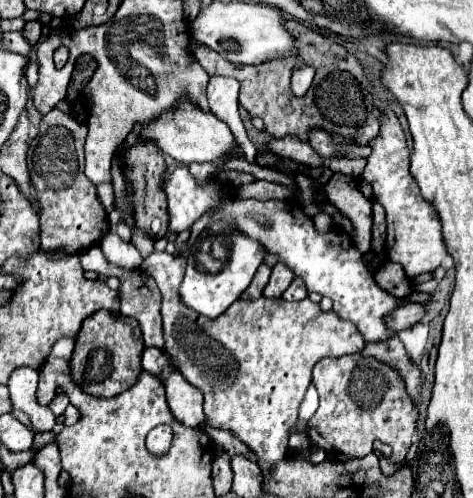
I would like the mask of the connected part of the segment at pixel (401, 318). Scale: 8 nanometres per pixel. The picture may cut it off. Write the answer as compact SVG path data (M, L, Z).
M404 303L400 305L400 309L396 309L396 313L392 313L392 317L388 317L388 325L394 331L402 331L420 323L424 315L426 315L426 307L422 303Z

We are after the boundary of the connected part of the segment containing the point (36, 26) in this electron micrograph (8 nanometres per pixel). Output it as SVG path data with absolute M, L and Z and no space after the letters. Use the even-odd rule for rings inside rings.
M28 21L28 25L24 27L24 35L28 37L28 41L32 43L38 43L40 35L42 35L42 21Z

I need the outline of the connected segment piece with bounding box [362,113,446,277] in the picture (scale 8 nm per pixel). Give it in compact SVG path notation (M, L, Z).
M382 113L380 123L382 129L380 135L370 143L374 151L368 157L368 165L362 177L372 185L376 201L386 209L386 249L390 261L400 263L408 277L418 277L440 267L442 259L446 257L442 225L434 207L420 197L418 187L410 175L410 151L406 147L398 119L392 113Z

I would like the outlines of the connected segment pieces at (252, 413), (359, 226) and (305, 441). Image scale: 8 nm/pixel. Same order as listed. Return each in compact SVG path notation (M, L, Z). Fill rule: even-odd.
M152 251L146 261L142 261L140 269L148 275L152 275L158 283L158 289L162 293L162 321L164 321L164 337L166 337L166 345L168 345L168 353L172 357L176 357L176 365L180 369L180 373L184 375L184 379L188 383L192 383L194 387L198 387L202 393L204 393L204 413L206 413L206 419L212 427L220 427L220 429L230 429L242 443L246 443L256 455L258 455L258 467L268 471L276 461L280 461L284 455L286 455L286 449L288 449L288 435L290 435L290 429L292 425L296 423L298 419L298 407L300 407L300 401L308 389L308 383L310 383L310 375L312 375L312 367L322 359L322 357L342 357L342 355L352 355L352 353L358 353L362 347L364 347L364 339L362 335L358 333L358 329L350 323L350 321L344 321L340 319L334 311L322 311L318 303L312 303L308 297L302 299L302 301L284 301L284 299L268 299L268 297L260 297L256 301L236 301L236 305L232 305L232 309L228 309L228 313L222 313L220 317L216 317L216 321L196 313L194 309L188 309L182 301L180 301L180 295L178 295L178 289L180 289L180 281L184 277L184 269L186 269L186 259L182 257L174 257L166 251Z
M334 173L324 187L328 203L354 223L354 243L362 253L372 249L372 203L358 191L354 179L344 173Z
M295 432L290 435L290 448L303 451L310 446L310 440L306 432Z

